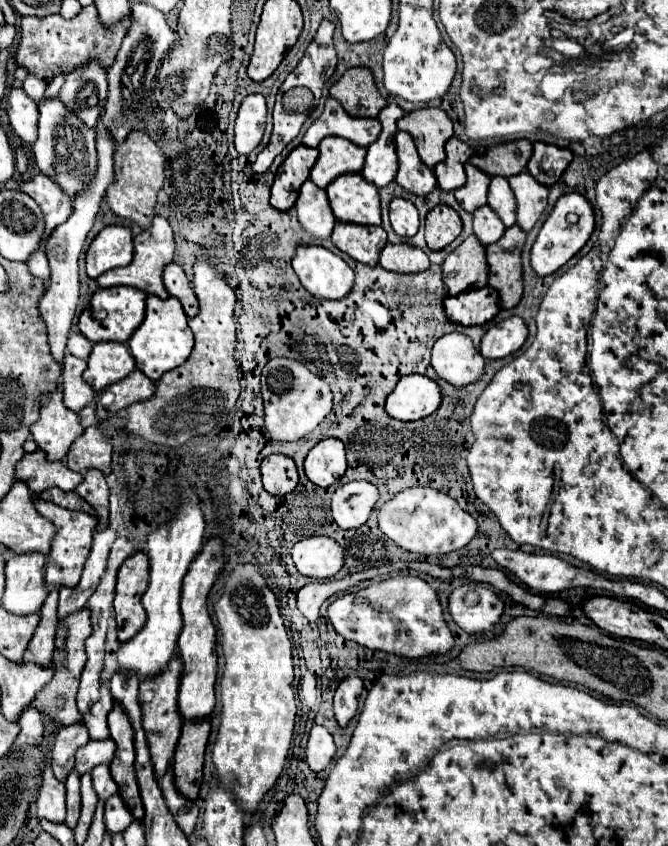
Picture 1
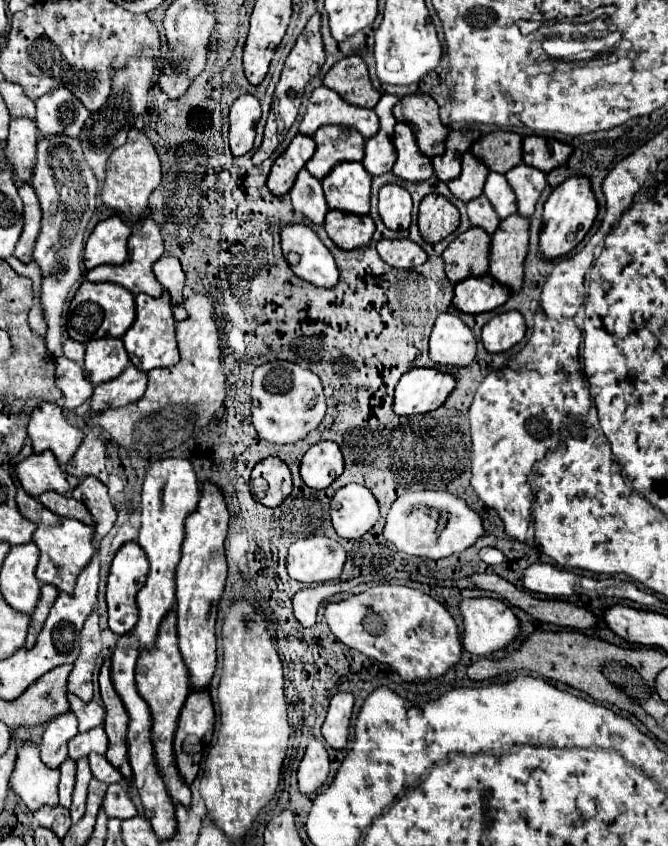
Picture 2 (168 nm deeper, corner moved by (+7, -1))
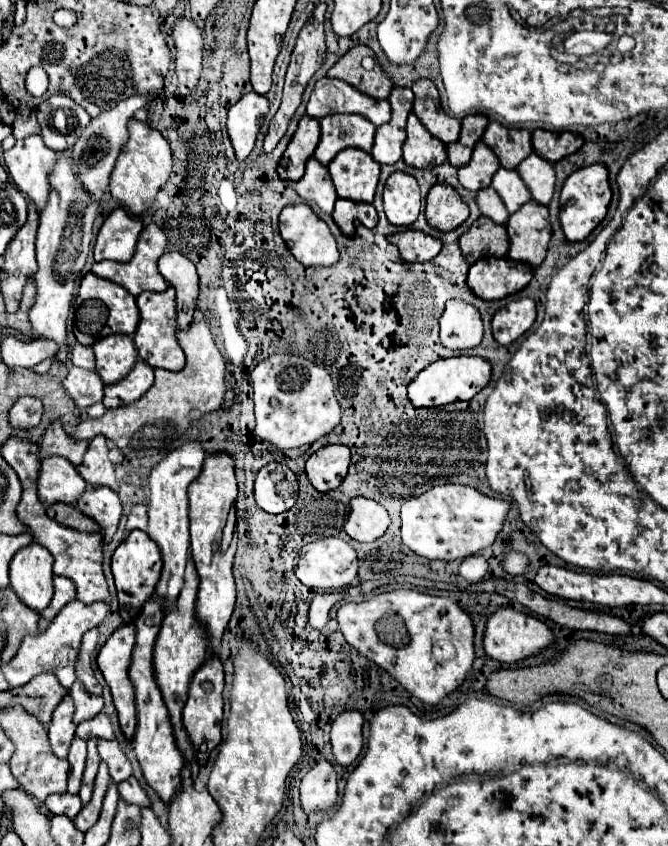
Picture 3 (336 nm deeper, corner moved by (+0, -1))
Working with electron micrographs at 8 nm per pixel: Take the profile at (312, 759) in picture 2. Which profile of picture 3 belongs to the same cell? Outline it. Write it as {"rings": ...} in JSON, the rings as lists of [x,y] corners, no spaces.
{"rings":[[[321,759],[301,781],[301,809],[325,811],[337,803],[337,775],[327,759]]]}

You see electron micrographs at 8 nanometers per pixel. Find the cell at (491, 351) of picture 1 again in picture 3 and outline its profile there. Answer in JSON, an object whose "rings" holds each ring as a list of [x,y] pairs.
{"rings":[[[525,297],[501,307],[493,317],[493,337],[501,345],[513,343],[535,323],[535,301]]]}

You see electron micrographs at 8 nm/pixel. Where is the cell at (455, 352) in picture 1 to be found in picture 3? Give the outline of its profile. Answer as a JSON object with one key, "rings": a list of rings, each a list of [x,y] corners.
{"rings":[[[451,299],[445,305],[441,323],[441,343],[453,351],[467,351],[481,343],[483,321],[475,305]]]}

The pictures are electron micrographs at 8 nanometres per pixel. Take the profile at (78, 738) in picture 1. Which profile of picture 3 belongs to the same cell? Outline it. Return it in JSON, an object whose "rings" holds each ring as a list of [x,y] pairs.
{"rings":[[[67,695],[59,705],[57,709],[53,711],[53,721],[49,723],[49,741],[51,741],[51,749],[57,757],[65,759],[67,757],[67,751],[69,751],[69,745],[71,745],[71,739],[75,737],[75,723],[71,721],[73,717],[73,699]]]}

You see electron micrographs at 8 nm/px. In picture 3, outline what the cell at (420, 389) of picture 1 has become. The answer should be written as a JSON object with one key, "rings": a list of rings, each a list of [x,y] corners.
{"rings":[[[449,357],[439,359],[425,367],[409,385],[409,399],[415,407],[439,407],[453,401],[469,401],[473,399],[491,379],[491,363],[483,357]]]}

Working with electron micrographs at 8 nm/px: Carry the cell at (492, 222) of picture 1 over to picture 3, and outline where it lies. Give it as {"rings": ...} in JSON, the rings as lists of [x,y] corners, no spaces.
{"rings":[[[493,187],[477,191],[477,205],[485,217],[491,217],[495,223],[507,223],[509,211],[505,209],[505,203],[497,195]]]}

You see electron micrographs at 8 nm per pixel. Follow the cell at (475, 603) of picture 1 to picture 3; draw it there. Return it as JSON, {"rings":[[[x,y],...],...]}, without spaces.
{"rings":[[[503,607],[495,615],[489,617],[485,627],[485,653],[501,663],[517,663],[521,659],[533,657],[547,649],[555,641],[553,631],[533,615],[525,615],[515,611],[513,607]]]}

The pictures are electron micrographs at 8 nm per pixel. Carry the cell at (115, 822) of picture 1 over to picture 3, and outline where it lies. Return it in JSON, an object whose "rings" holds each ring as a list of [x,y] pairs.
{"rings":[[[131,775],[131,779],[125,779],[123,783],[119,783],[117,787],[119,787],[119,793],[123,795],[123,799],[127,803],[149,807],[149,797],[147,797],[147,793],[143,791],[143,787],[139,785],[139,781],[133,775]]]}

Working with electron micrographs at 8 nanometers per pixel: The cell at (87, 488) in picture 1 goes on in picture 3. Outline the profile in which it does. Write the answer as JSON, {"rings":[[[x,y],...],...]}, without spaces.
{"rings":[[[109,487],[87,489],[77,501],[77,509],[85,511],[87,517],[91,517],[93,521],[97,521],[97,525],[101,525],[103,539],[105,543],[109,543],[121,519],[121,501],[117,493],[111,491]]]}

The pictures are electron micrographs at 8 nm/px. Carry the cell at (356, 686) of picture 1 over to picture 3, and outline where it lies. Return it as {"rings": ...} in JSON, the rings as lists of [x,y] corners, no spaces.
{"rings":[[[345,711],[333,721],[331,747],[341,767],[349,767],[359,757],[363,749],[363,715],[359,711]]]}

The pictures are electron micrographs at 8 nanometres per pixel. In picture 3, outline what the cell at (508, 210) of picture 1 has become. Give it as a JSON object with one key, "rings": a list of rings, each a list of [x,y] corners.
{"rings":[[[499,169],[493,175],[491,187],[499,193],[509,213],[515,213],[519,207],[523,207],[527,201],[531,201],[531,193],[527,191],[527,185],[523,183],[521,175],[515,169]]]}

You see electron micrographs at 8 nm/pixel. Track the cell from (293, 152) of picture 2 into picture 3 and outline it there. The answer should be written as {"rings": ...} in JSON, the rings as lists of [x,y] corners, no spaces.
{"rings":[[[303,115],[299,121],[299,127],[293,135],[293,139],[289,141],[277,173],[281,175],[281,179],[291,179],[291,181],[299,181],[301,175],[305,173],[305,163],[307,159],[313,155],[317,143],[319,143],[319,121],[311,119],[309,115]]]}

